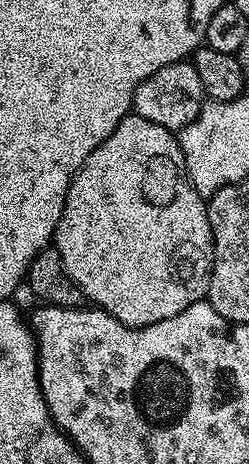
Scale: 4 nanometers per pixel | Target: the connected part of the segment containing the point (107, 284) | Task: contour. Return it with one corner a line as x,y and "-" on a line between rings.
128,113
113,133
89,153
89,157
81,165
81,169
73,177
65,197
65,209
61,213
61,221
55,230
53,246
59,251
61,261
65,265
65,273
83,292
83,298
88,304
107,311
114,319
130,327
144,327
153,325
157,321
165,321
169,317
177,317
189,305
200,302
207,294
207,287
211,284
211,264
215,261
215,238
209,225
207,205
204,196
193,189
185,169
185,157
179,148
179,140
173,134
172,128
162,127
149,121
141,113

